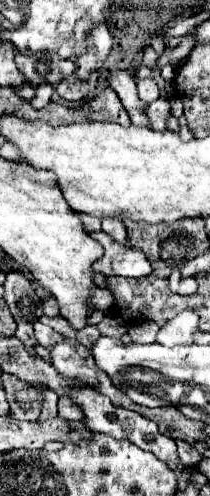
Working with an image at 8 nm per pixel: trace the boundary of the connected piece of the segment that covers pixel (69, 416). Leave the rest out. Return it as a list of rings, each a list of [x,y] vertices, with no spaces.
[[[63,396],[59,398],[59,418],[67,422],[77,422],[83,420],[83,414],[79,412],[79,408],[75,408],[75,404],[71,404],[71,400],[67,400],[67,396]]]

